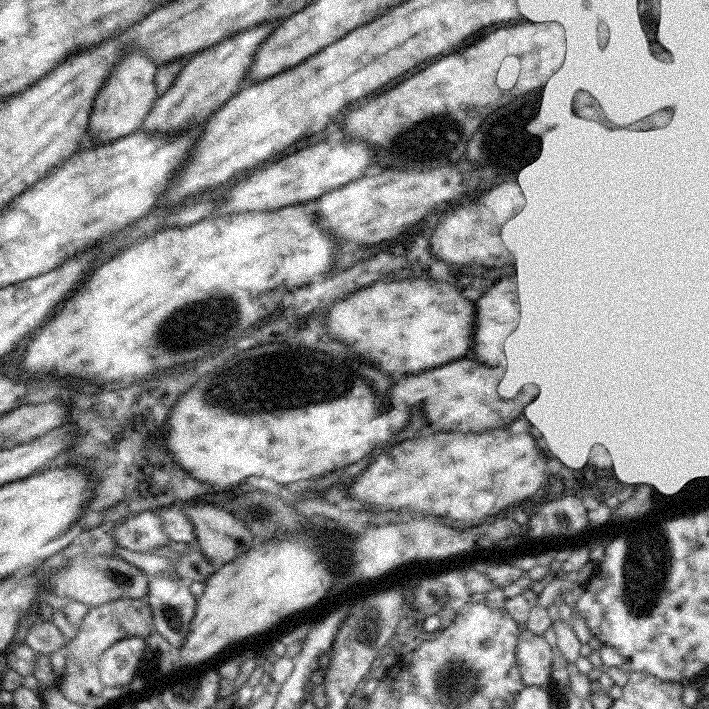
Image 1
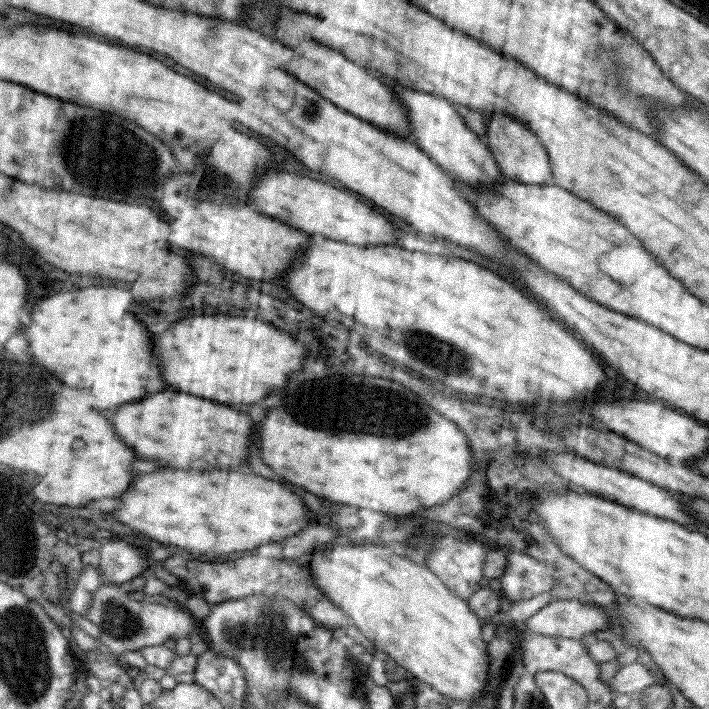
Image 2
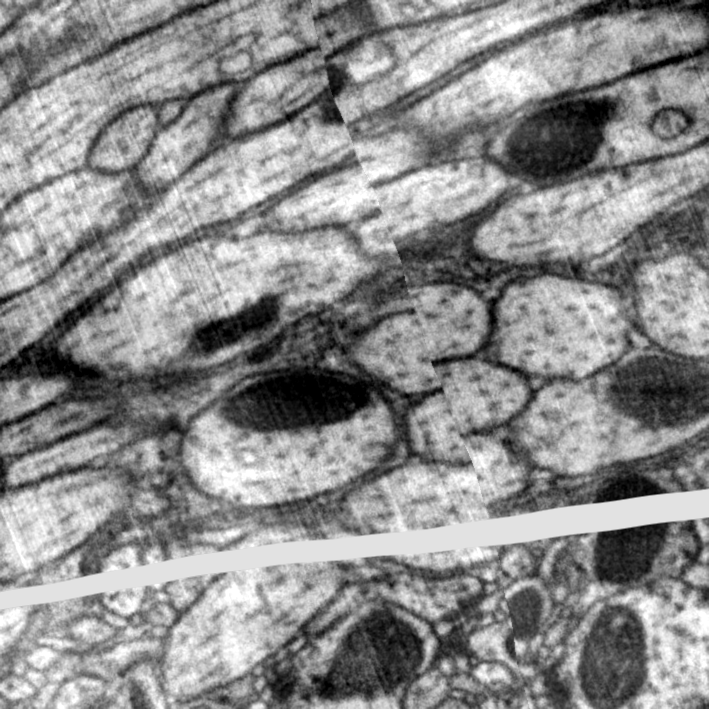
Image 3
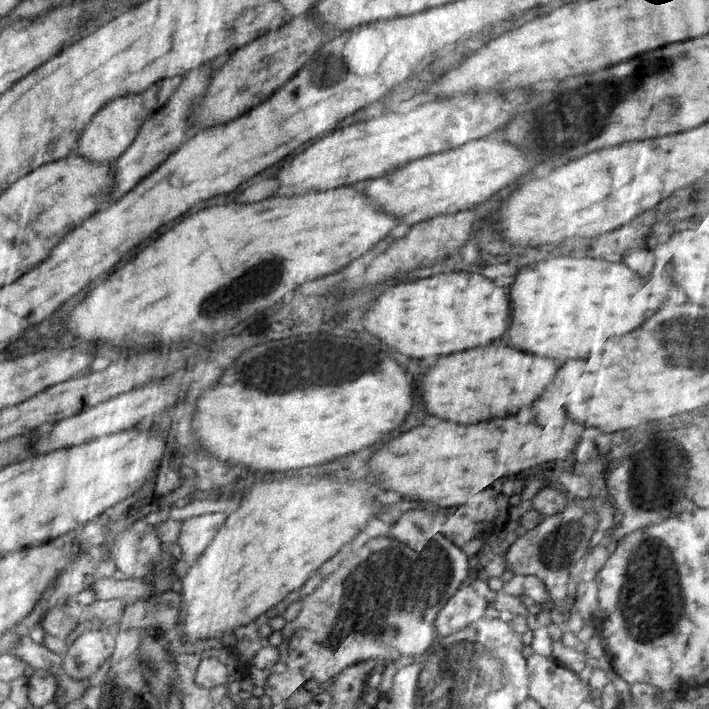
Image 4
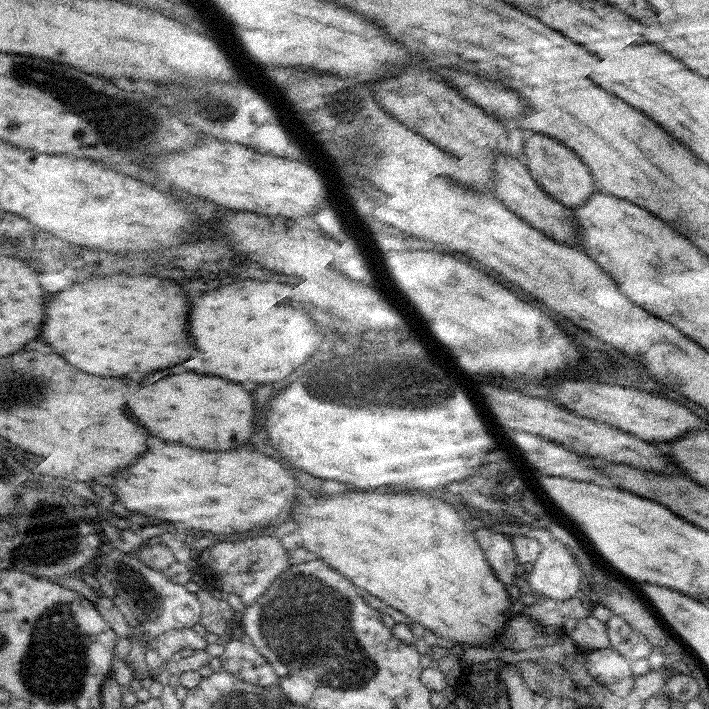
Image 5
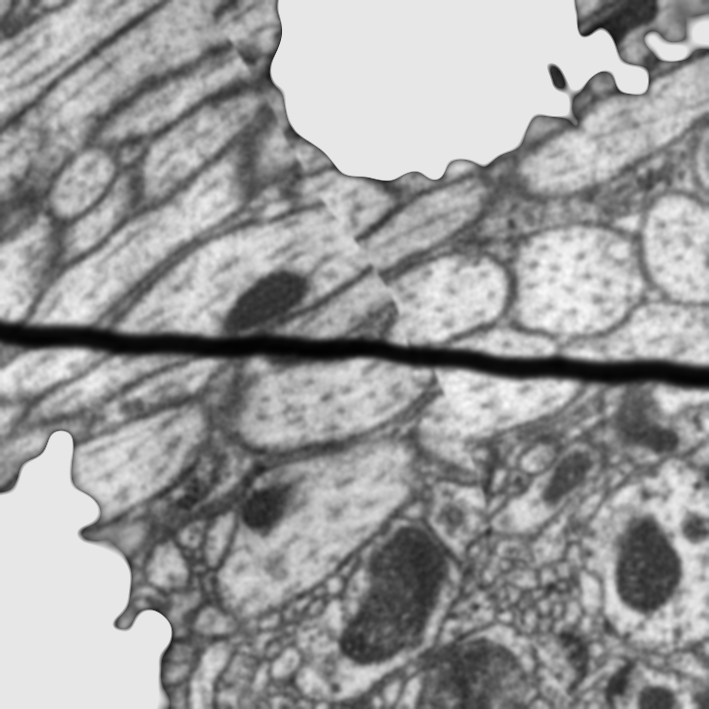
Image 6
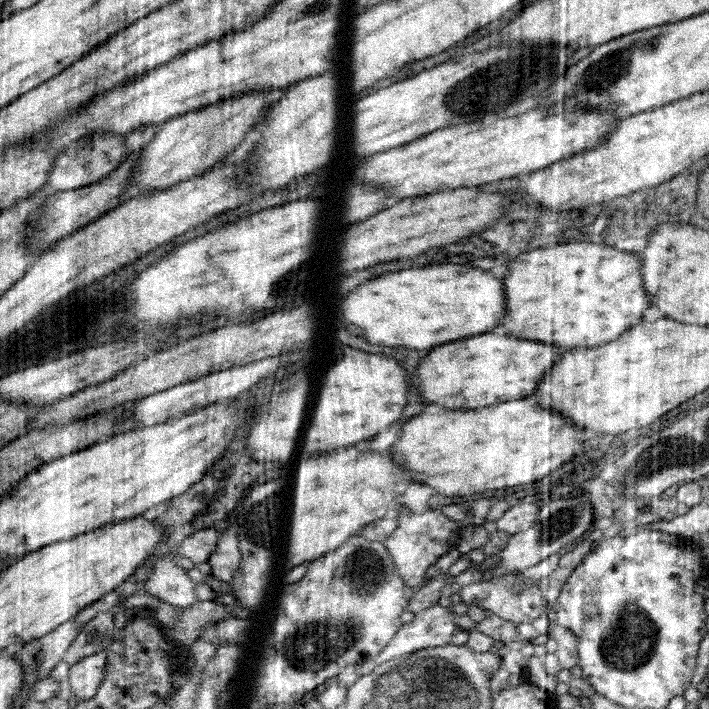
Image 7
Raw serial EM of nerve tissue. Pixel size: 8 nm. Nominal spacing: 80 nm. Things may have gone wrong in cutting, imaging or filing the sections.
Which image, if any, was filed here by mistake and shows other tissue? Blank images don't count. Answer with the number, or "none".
none

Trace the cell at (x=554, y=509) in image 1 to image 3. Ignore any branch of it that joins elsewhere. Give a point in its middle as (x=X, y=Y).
(x=517, y=561)

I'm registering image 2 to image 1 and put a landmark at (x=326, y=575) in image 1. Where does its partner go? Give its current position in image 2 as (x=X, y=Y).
(x=358, y=604)

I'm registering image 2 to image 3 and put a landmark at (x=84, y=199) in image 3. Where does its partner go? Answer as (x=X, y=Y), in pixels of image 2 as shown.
(x=562, y=219)

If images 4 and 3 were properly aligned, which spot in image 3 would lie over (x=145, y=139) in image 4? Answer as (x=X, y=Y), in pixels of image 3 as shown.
(x=151, y=159)

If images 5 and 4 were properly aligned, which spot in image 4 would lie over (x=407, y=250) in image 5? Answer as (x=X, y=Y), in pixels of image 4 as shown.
(x=243, y=199)

